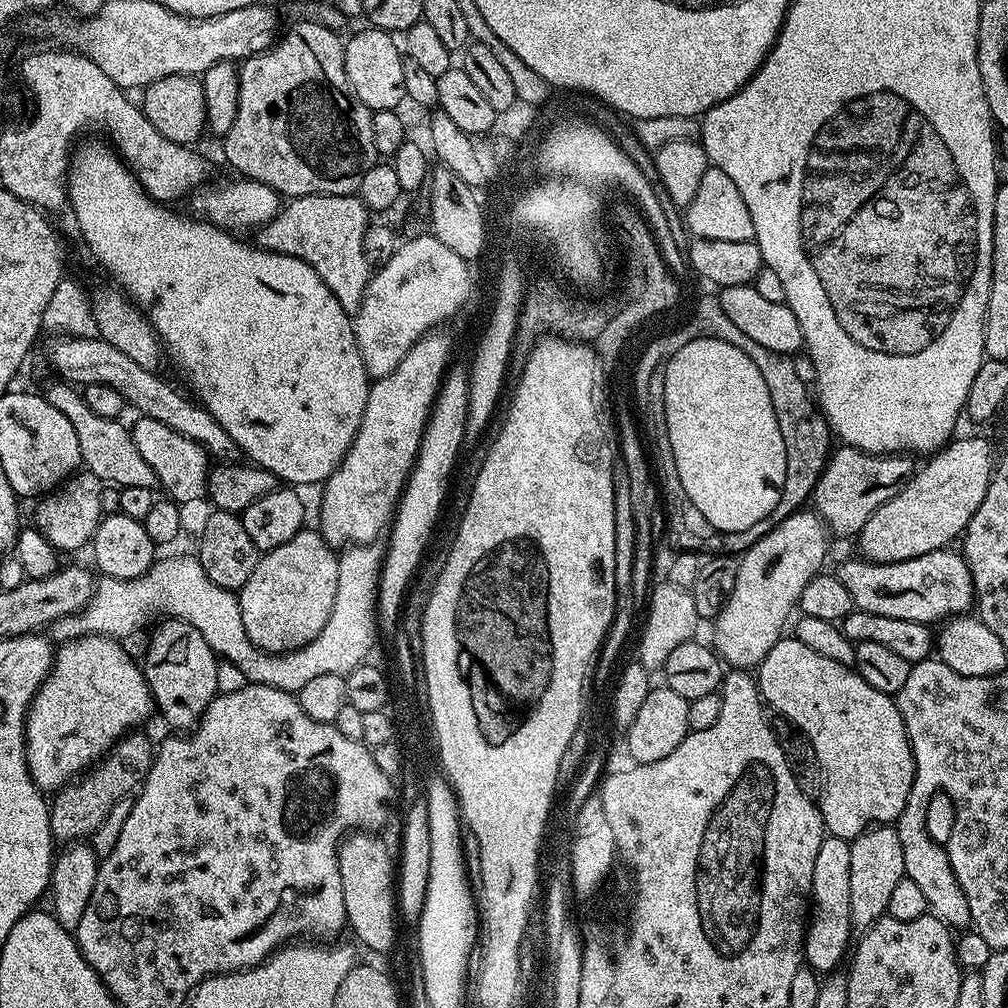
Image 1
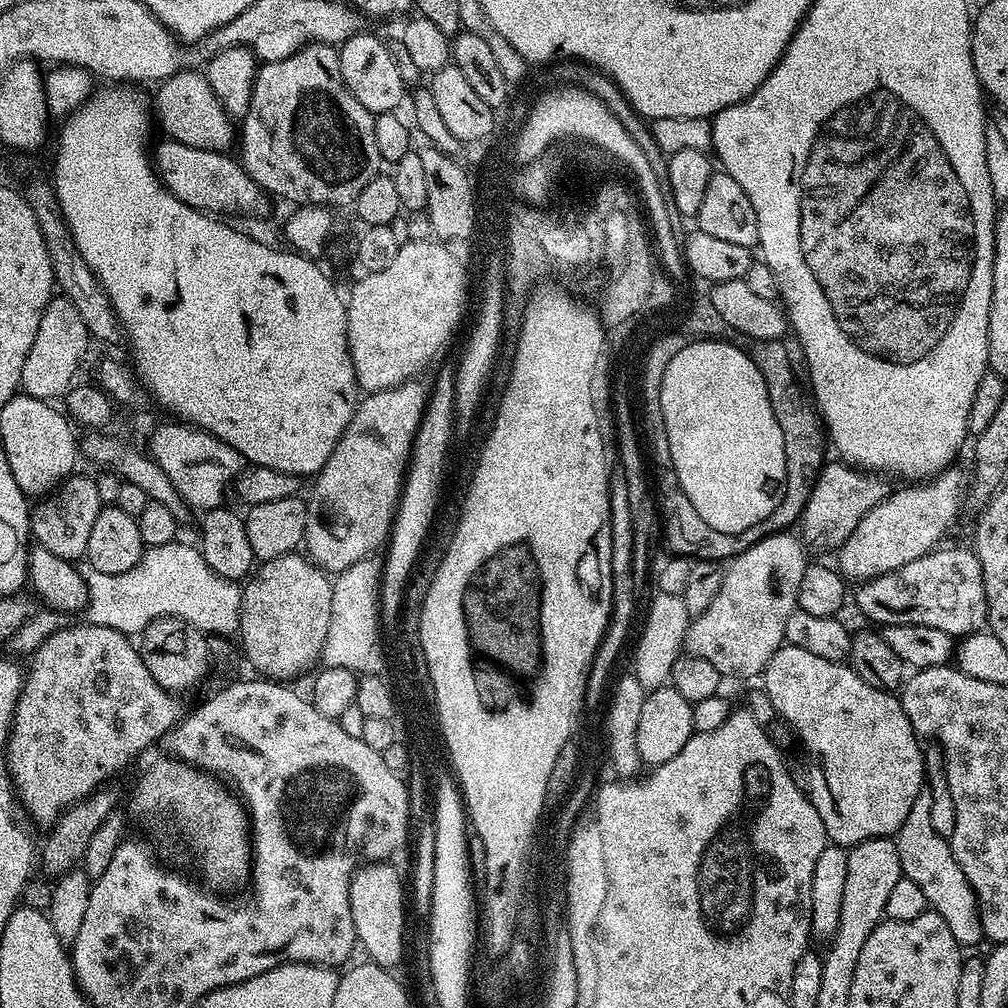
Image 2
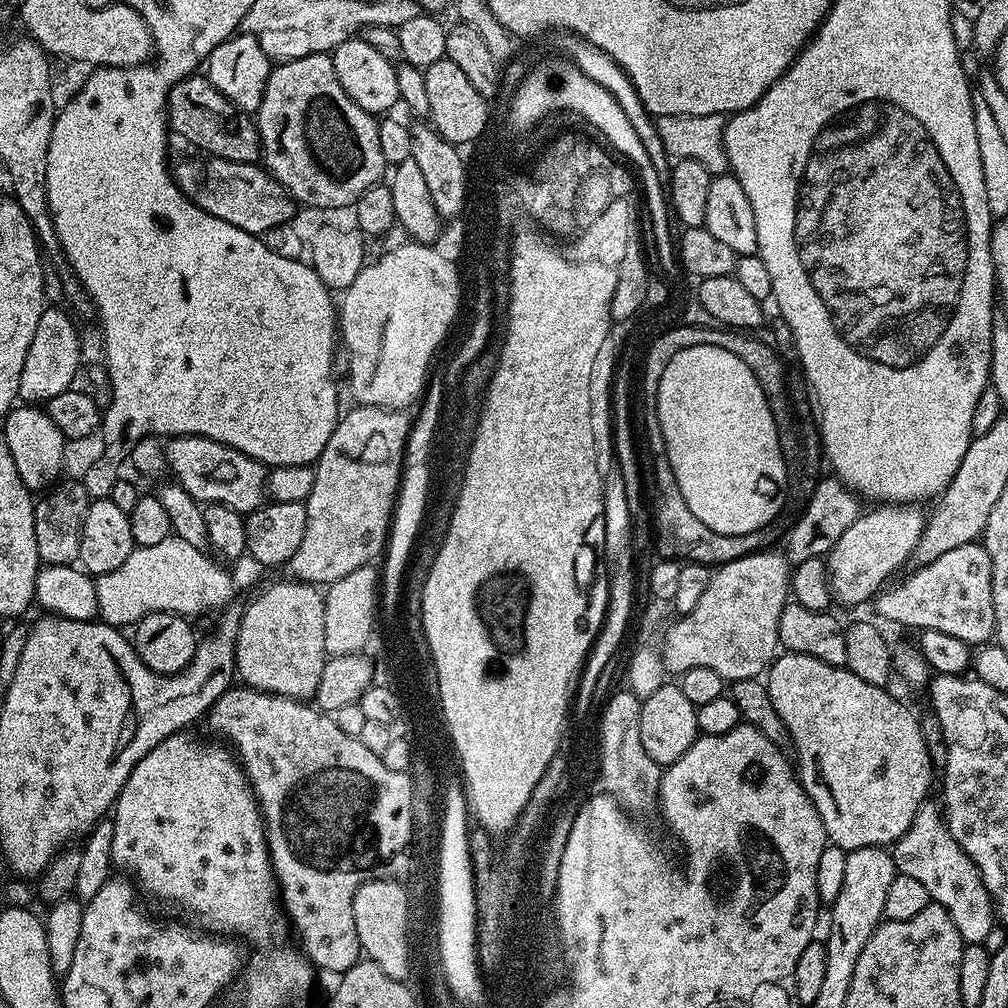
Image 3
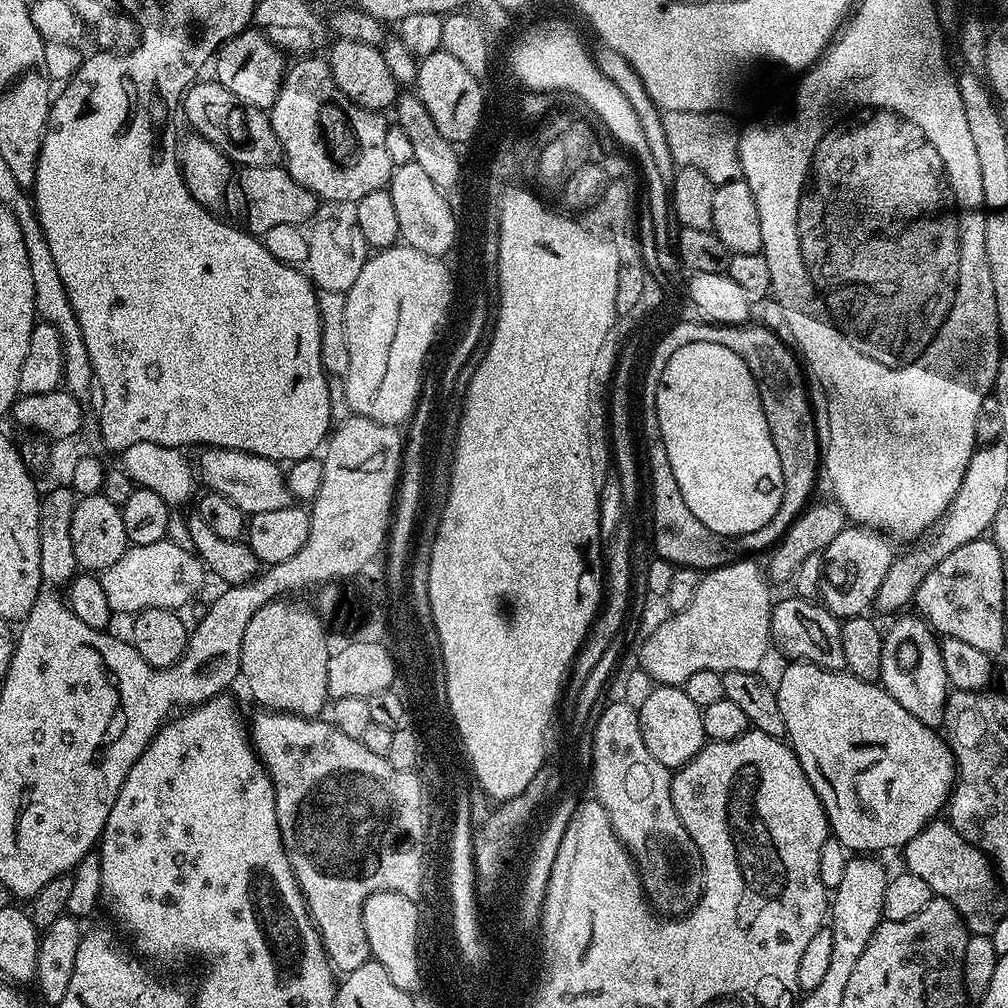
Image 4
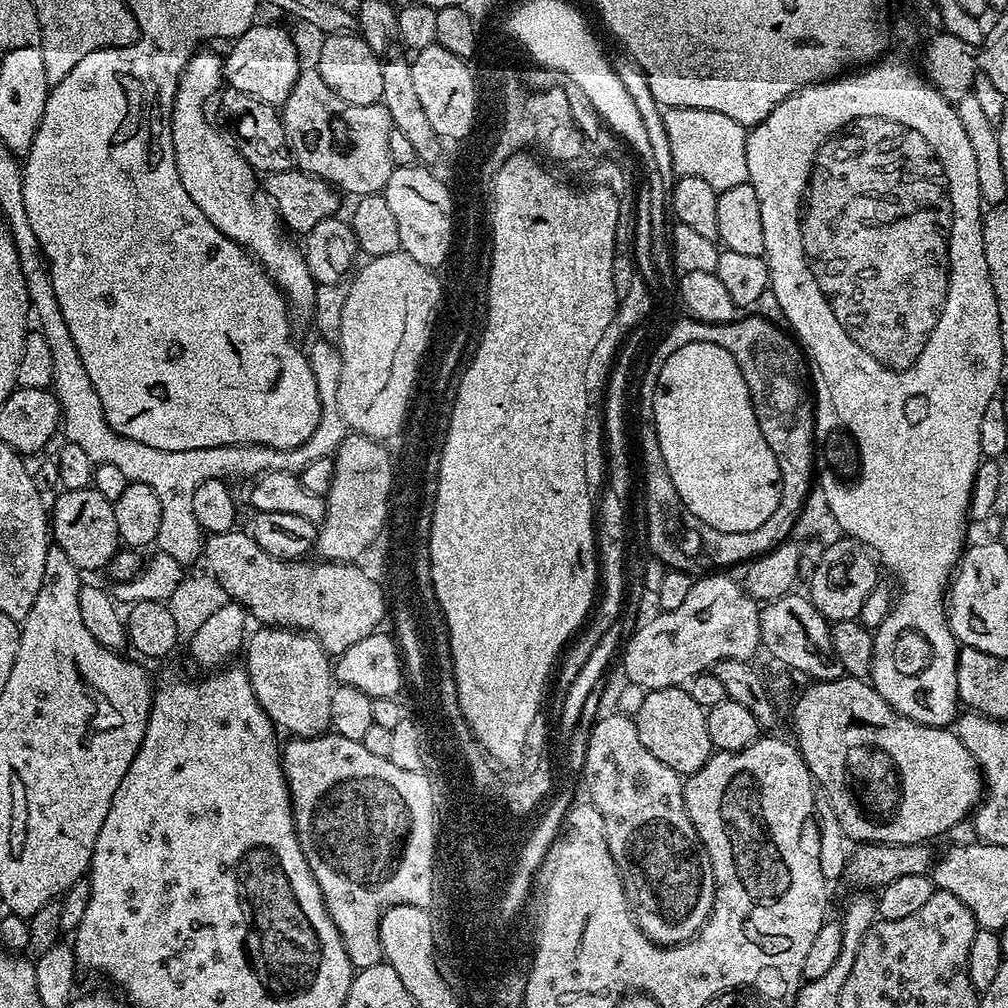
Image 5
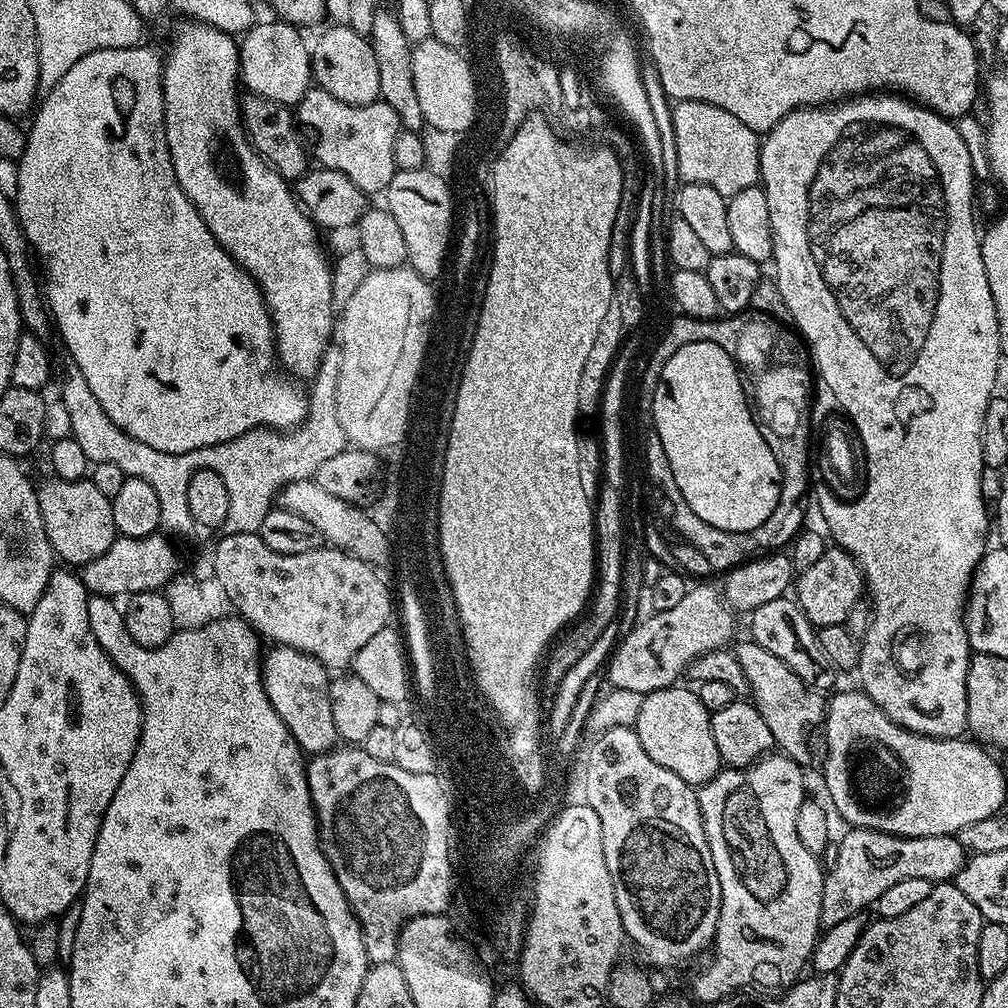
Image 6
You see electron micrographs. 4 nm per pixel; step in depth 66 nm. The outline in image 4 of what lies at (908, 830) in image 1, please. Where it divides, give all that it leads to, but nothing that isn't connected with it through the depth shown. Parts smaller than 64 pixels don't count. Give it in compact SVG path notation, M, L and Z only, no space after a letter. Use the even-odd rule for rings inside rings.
M937 818L902 849L903 867L910 874L918 874L926 886L930 886L933 897L948 900L964 919L969 933L974 936L986 936L995 933L996 919L1004 912L1004 900L1000 897L998 877L991 860L981 848L974 847L953 830L947 819Z

